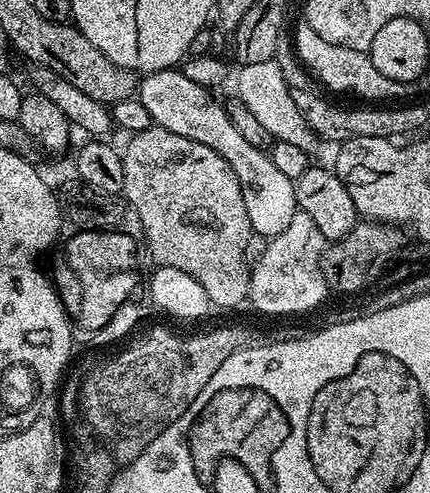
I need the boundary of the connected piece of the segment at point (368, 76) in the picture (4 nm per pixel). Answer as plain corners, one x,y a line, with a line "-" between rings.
301,25
297,35
295,33
296,56
305,70
319,84
330,87
333,91
342,91
345,95
358,95
361,101
401,101
408,91
410,84
391,81
375,69
375,65
369,59
368,54
355,49
343,49
339,45
331,45
331,41
323,41
315,29
307,25

